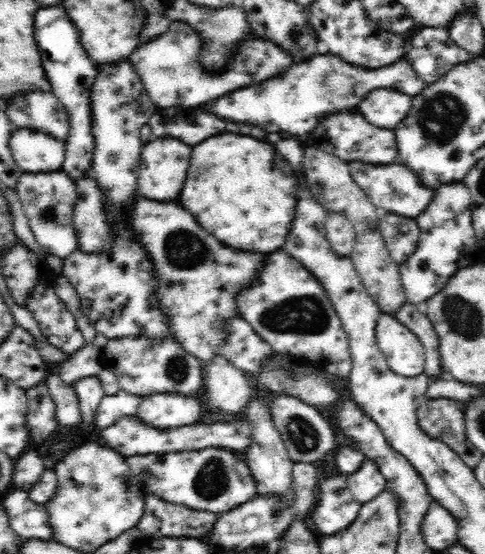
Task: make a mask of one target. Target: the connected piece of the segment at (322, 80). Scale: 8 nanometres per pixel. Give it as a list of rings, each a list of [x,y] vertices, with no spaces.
[[[325,50],[263,81],[208,102],[200,106],[200,110],[216,114],[222,120],[250,122],[266,132],[290,132],[301,142],[307,143],[310,132],[324,116],[340,110],[356,110],[370,90],[388,88],[414,97],[428,86],[405,58],[382,68],[364,69],[360,65],[344,62]]]

